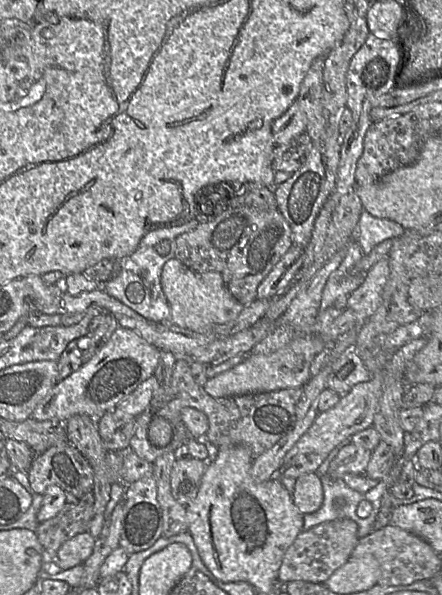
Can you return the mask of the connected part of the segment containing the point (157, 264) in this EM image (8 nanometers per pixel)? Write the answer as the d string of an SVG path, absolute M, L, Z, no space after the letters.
M194 219L179 226L166 227L149 231L143 236L137 249L119 262L116 276L104 283L100 288L110 297L121 302L144 319L156 323L170 322L170 308L160 284L163 265L175 259L176 239L181 234L193 230L208 219Z

